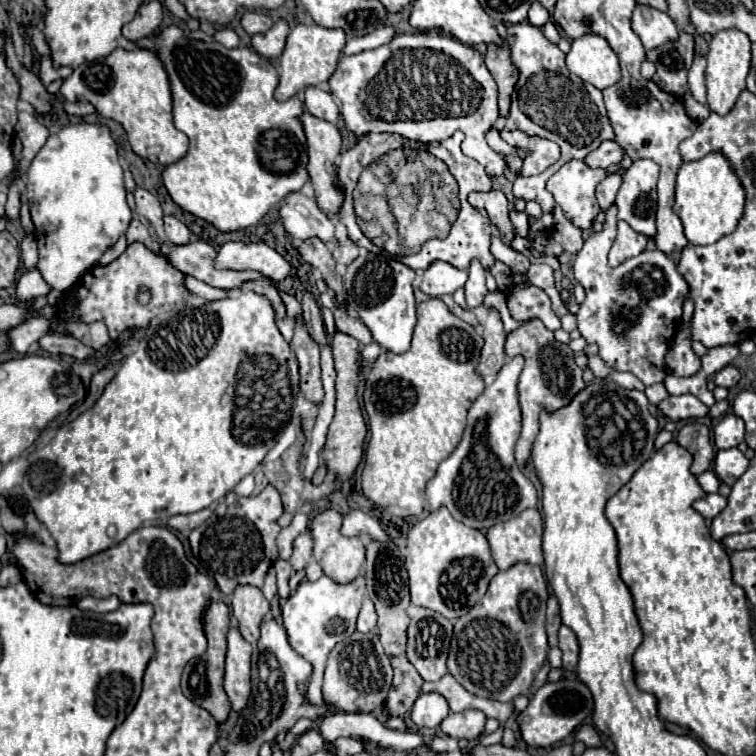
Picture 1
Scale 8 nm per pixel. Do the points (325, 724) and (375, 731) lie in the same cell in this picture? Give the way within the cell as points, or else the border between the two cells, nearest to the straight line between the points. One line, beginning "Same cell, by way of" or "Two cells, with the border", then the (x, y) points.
Same cell, by way of (351, 728)

